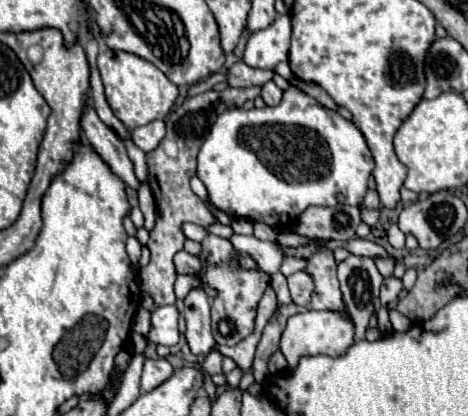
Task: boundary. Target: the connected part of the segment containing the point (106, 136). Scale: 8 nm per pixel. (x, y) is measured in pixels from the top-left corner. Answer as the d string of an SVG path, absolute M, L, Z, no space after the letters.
M87 105L83 119L81 119L81 129L85 141L93 147L93 151L109 165L109 169L127 185L133 189L139 189L141 183L135 177L135 169L131 159L127 157L127 151L123 147L121 137L115 135L113 129L109 129L95 113L91 105Z

